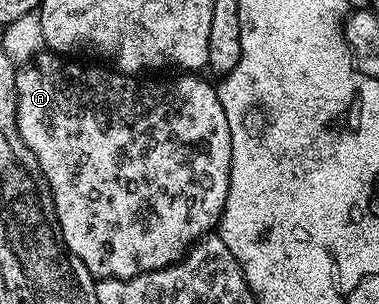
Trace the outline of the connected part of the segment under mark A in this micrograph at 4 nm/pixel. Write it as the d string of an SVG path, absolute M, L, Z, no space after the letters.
M47 49L41 50L35 59L23 64L16 72L16 120L22 141L34 153L42 173L52 190L56 216L60 219L60 232L64 244L86 265L86 269L97 280L129 279L147 271L157 271L171 263L178 263L187 255L192 244L203 239L219 224L230 189L230 125L222 109L219 90L196 73L176 73L173 79L144 77L138 82L137 76L126 75L115 69L104 67L83 67L80 63L64 64L59 54Z

